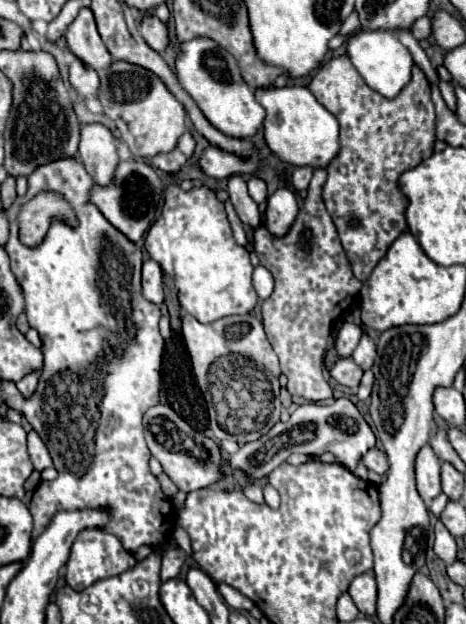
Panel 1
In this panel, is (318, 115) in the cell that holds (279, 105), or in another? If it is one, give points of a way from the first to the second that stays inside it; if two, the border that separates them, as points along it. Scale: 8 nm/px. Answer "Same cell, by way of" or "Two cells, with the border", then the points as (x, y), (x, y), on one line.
Same cell, by way of (299, 110)

